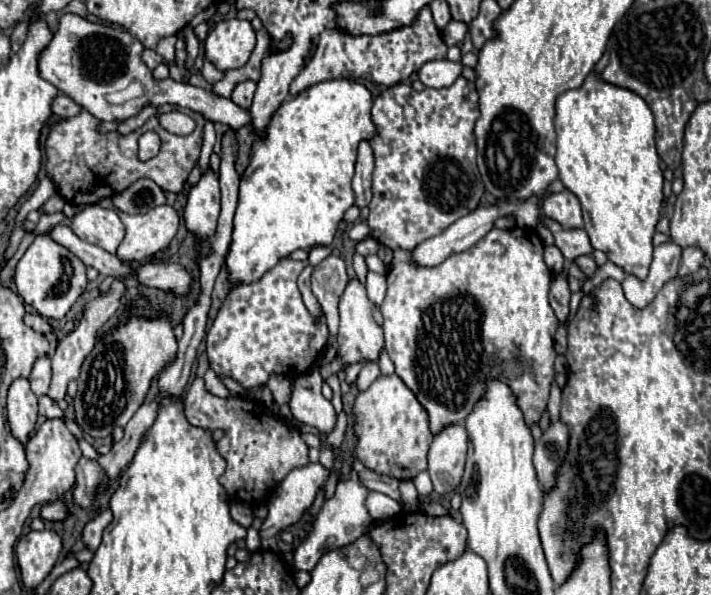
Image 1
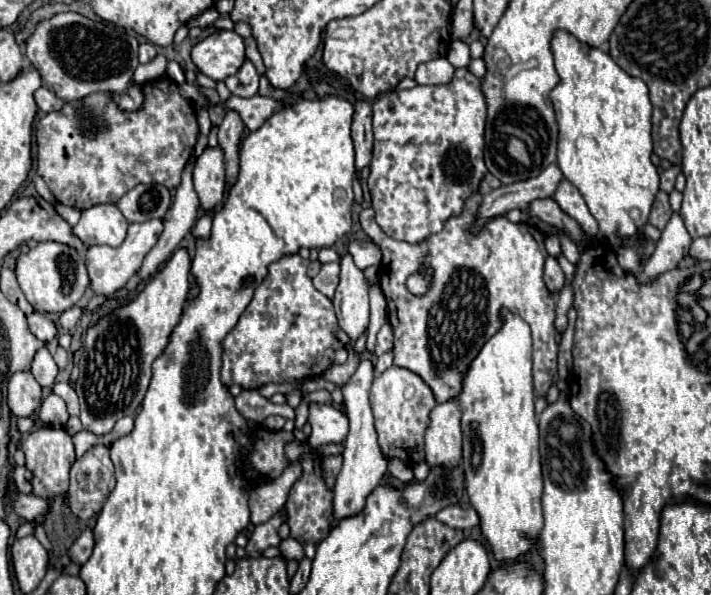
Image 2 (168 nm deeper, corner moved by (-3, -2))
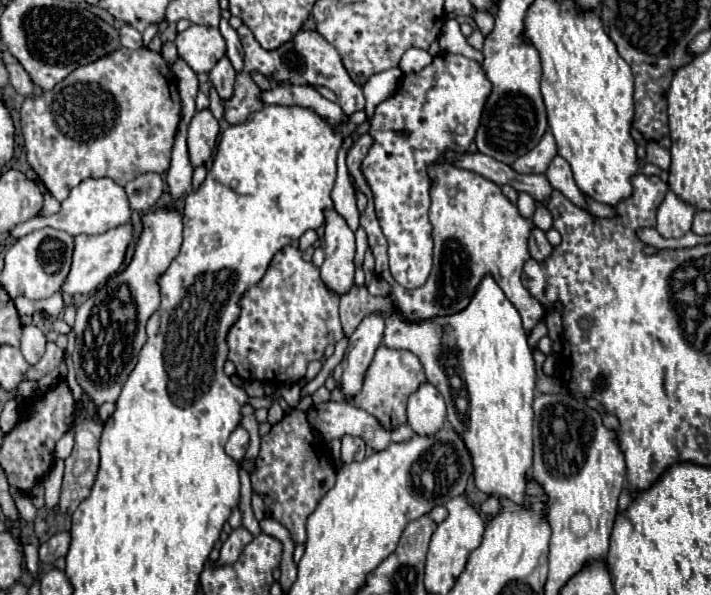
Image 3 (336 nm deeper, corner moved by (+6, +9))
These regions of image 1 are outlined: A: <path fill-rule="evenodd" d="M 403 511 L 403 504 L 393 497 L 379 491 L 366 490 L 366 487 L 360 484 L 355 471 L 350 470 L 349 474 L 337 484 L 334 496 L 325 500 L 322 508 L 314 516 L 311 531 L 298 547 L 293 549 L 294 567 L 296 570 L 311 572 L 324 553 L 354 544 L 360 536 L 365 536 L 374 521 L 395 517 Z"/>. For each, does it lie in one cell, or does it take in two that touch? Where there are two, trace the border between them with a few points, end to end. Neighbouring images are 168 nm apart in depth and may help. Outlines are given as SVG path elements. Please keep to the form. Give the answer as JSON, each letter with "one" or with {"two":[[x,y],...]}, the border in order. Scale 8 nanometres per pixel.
{"A":{"two":[[368,490],[364,499],[364,506],[374,520]]}}

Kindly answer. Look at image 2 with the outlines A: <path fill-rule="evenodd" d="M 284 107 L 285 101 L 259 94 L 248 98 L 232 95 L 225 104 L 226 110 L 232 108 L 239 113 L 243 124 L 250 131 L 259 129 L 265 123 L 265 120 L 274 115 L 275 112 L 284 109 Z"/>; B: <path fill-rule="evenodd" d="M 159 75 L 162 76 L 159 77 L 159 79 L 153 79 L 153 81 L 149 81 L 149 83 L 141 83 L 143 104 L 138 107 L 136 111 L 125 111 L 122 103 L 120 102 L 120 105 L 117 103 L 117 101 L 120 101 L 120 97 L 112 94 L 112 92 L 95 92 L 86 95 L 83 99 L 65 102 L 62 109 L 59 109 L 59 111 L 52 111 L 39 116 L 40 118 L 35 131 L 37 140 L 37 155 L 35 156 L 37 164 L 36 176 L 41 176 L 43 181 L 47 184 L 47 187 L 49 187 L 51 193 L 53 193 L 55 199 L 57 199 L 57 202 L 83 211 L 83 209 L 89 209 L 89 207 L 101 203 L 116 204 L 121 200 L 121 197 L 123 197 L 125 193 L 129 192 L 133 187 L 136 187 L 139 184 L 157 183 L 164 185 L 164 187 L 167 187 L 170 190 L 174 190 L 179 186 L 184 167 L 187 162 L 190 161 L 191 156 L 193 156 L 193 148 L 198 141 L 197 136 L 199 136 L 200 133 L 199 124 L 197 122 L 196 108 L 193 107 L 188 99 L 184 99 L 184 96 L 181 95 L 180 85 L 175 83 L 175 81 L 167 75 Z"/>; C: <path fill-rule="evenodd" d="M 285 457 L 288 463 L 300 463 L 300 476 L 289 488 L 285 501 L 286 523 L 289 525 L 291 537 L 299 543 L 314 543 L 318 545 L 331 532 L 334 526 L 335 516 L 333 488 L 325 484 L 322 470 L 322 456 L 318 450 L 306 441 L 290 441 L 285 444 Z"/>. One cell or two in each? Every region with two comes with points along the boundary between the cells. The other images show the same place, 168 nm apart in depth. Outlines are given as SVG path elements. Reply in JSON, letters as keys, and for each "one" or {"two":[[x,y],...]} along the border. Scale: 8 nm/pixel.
{"A":"one","B":"one","C":"one"}

